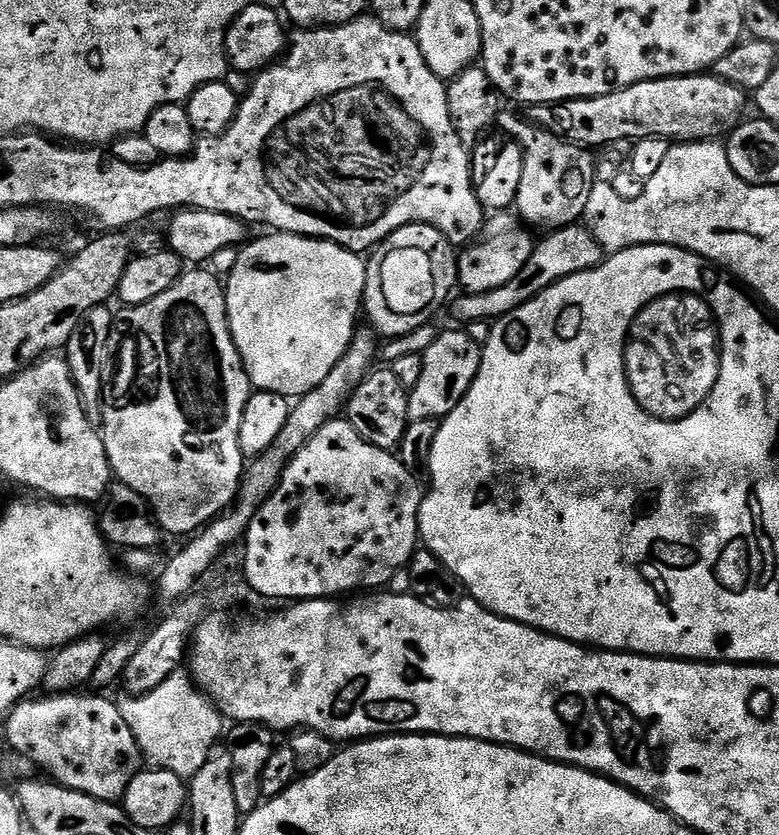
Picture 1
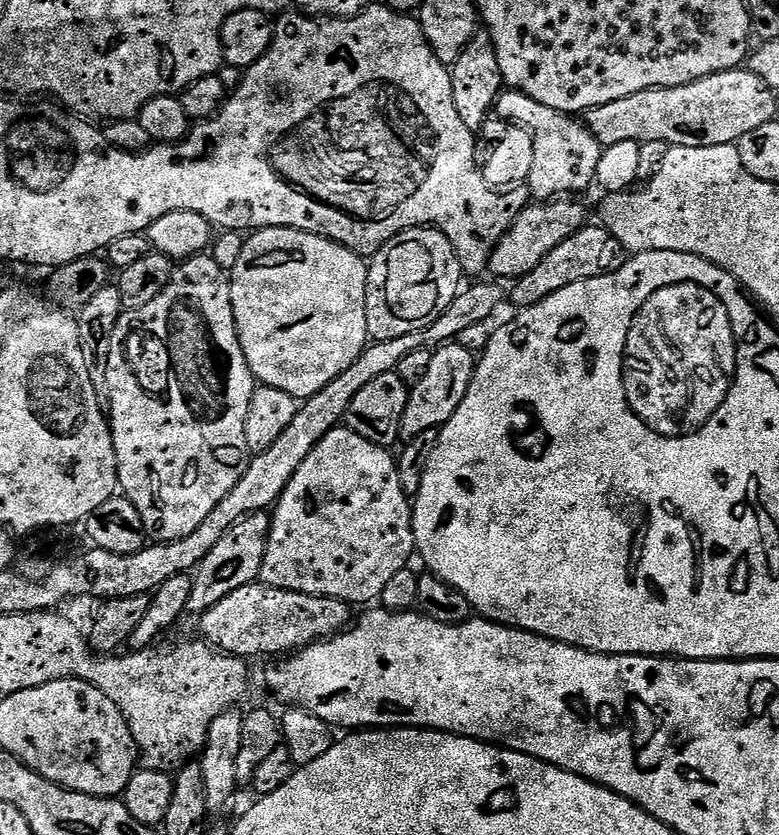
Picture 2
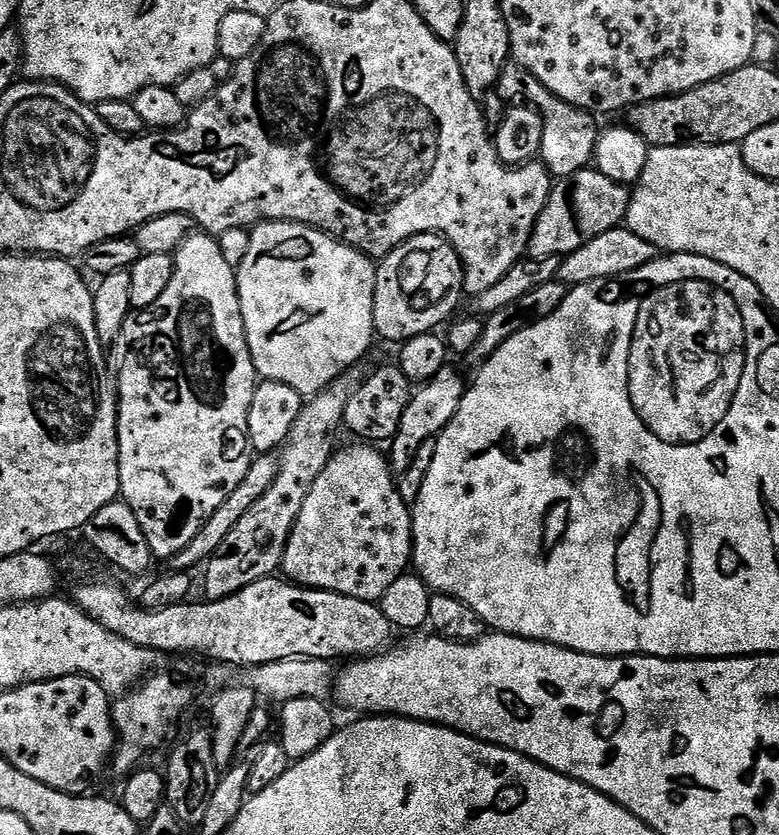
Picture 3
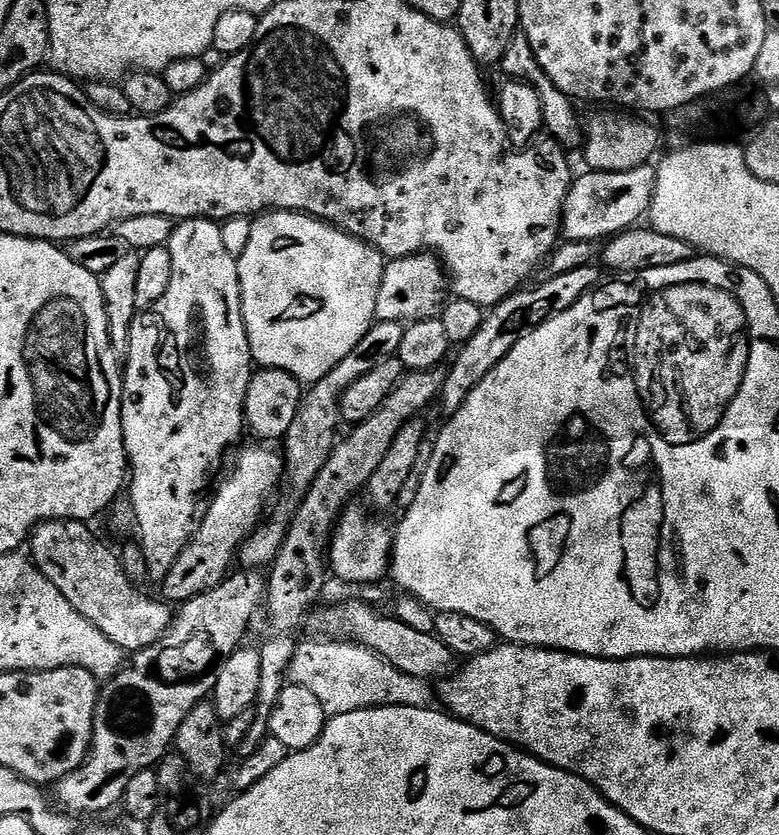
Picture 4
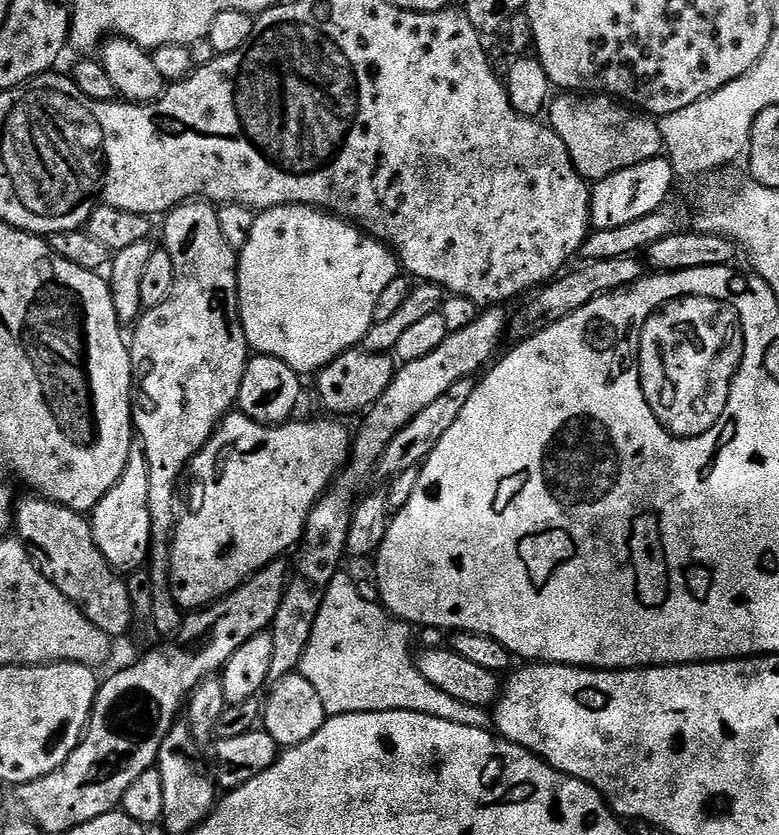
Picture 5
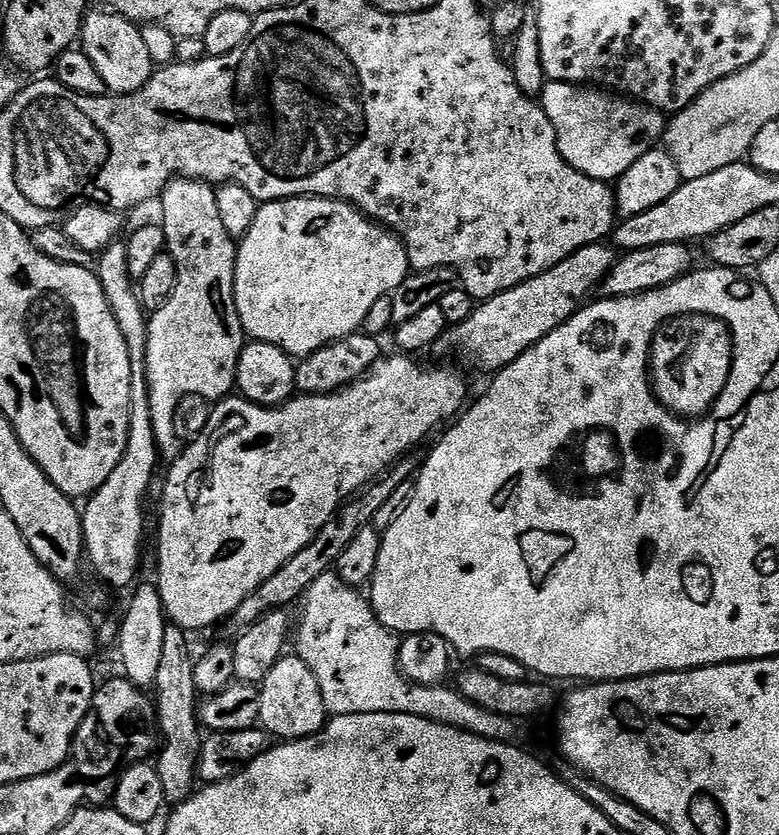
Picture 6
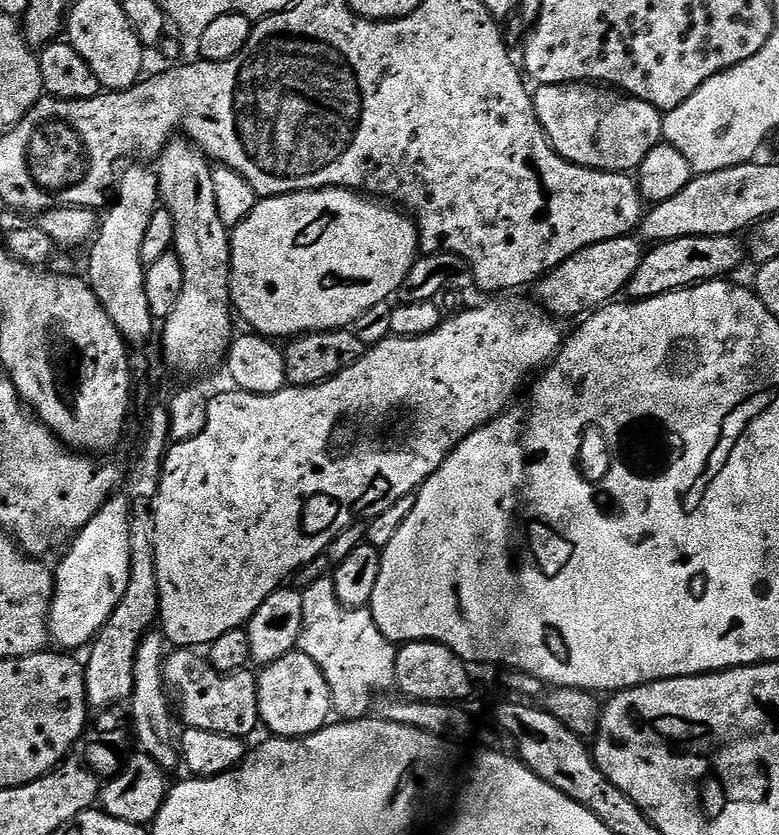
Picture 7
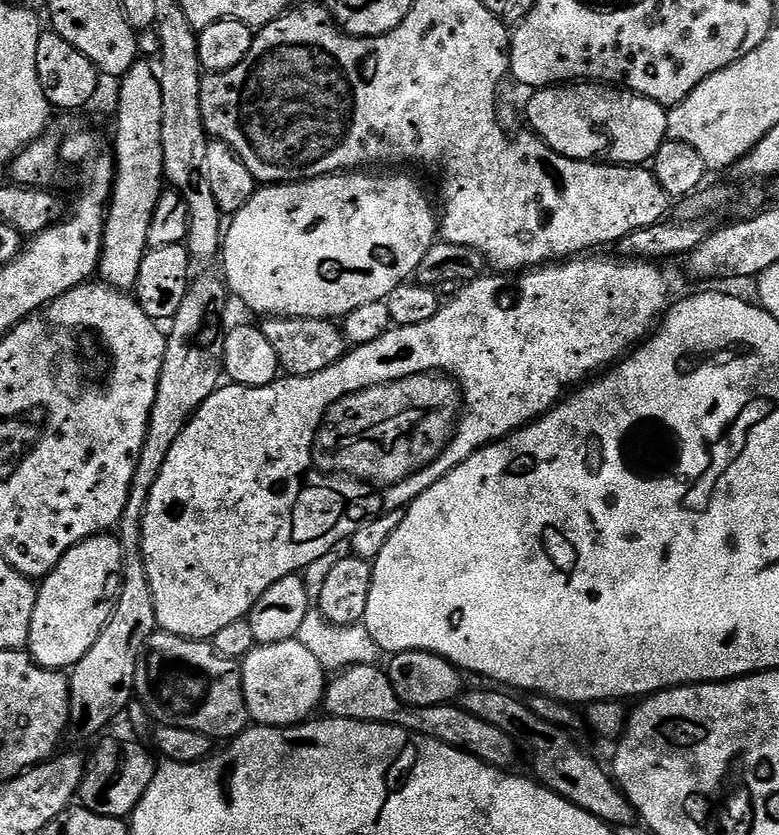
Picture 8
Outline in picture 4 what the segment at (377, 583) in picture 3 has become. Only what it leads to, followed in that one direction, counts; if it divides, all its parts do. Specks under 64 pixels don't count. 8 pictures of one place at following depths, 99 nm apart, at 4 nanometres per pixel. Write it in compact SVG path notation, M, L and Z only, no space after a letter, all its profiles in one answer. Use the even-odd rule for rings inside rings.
M356 507L345 508L344 515L336 523L332 542L328 545L326 564L331 575L346 585L376 584L383 576L385 579L389 575L394 532L382 521L375 520L380 518L375 515L367 516L362 509Z

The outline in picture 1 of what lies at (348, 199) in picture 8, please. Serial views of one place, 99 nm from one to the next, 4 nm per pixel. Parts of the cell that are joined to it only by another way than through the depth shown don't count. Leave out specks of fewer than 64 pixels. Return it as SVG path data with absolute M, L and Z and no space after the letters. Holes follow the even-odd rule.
M291 232L268 235L272 236L264 236L261 240L254 241L255 239L253 239L251 242L245 243L239 249L240 257L233 272L226 276L228 325L232 331L234 346L244 363L249 385L261 392L273 392L279 396L299 398L310 391L314 391L330 374L330 370L333 370L334 366L338 366L339 360L351 346L351 342L358 331L356 319L361 319L362 316L364 283L368 277L368 269L365 261L357 253L351 252L349 248L343 248L340 244L333 244L331 240L318 240L310 236L293 236Z

